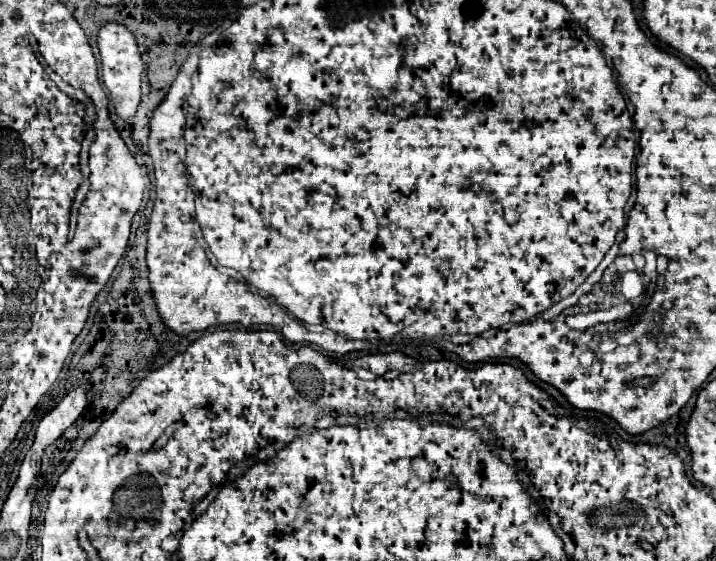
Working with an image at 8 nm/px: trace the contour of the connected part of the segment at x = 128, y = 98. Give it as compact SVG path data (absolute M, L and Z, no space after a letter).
M108 23L98 33L98 49L100 49L100 59L102 59L102 79L114 101L116 115L124 121L130 121L136 115L136 109L140 105L140 89L142 89L140 77L144 69L140 53L138 53L136 37L126 27Z

